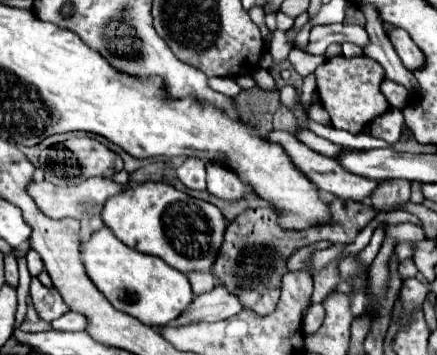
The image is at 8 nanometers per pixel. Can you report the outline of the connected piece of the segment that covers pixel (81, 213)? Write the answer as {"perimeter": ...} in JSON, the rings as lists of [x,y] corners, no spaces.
{"perimeter":[[[36,175],[26,191],[28,195],[34,199],[34,203],[38,205],[38,209],[50,217],[50,219],[64,219],[64,217],[74,217],[74,219],[80,219],[80,221],[86,221],[94,215],[100,215],[102,213],[102,207],[104,203],[116,195],[118,191],[122,191],[124,185],[118,185],[114,183],[112,179],[86,179],[82,181],[80,185],[72,185],[72,187],[58,187],[58,185],[52,185],[48,183],[42,175]]]}

